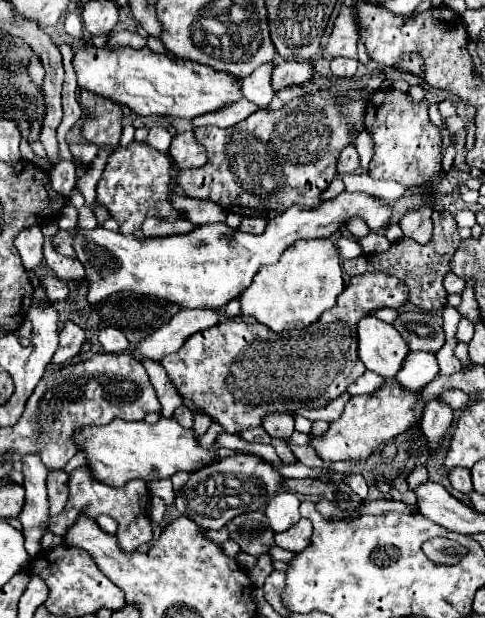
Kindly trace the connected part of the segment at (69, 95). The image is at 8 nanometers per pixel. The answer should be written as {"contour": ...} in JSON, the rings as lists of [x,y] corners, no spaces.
{"contour":[[[63,44],[60,48],[63,66],[65,70],[65,79],[62,89],[63,118],[57,129],[57,138],[59,141],[60,157],[66,161],[74,161],[72,153],[68,151],[66,135],[70,128],[77,122],[82,115],[82,108],[76,97],[77,79],[72,66],[72,48]]]}

